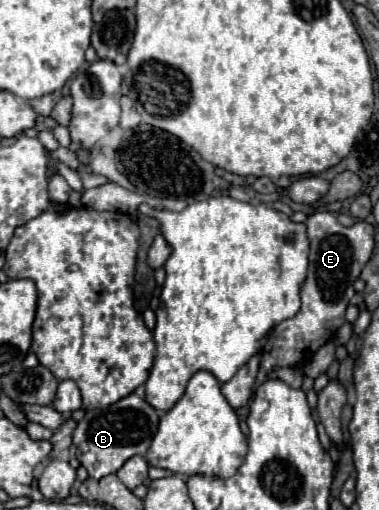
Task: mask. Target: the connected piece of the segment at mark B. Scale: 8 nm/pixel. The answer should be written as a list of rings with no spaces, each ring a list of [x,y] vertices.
[[[131,393],[105,409],[87,411],[73,433],[79,463],[89,471],[89,477],[93,479],[117,473],[117,469],[133,455],[145,455],[149,443],[153,441],[153,435],[157,433],[157,425],[159,413],[137,393]]]

